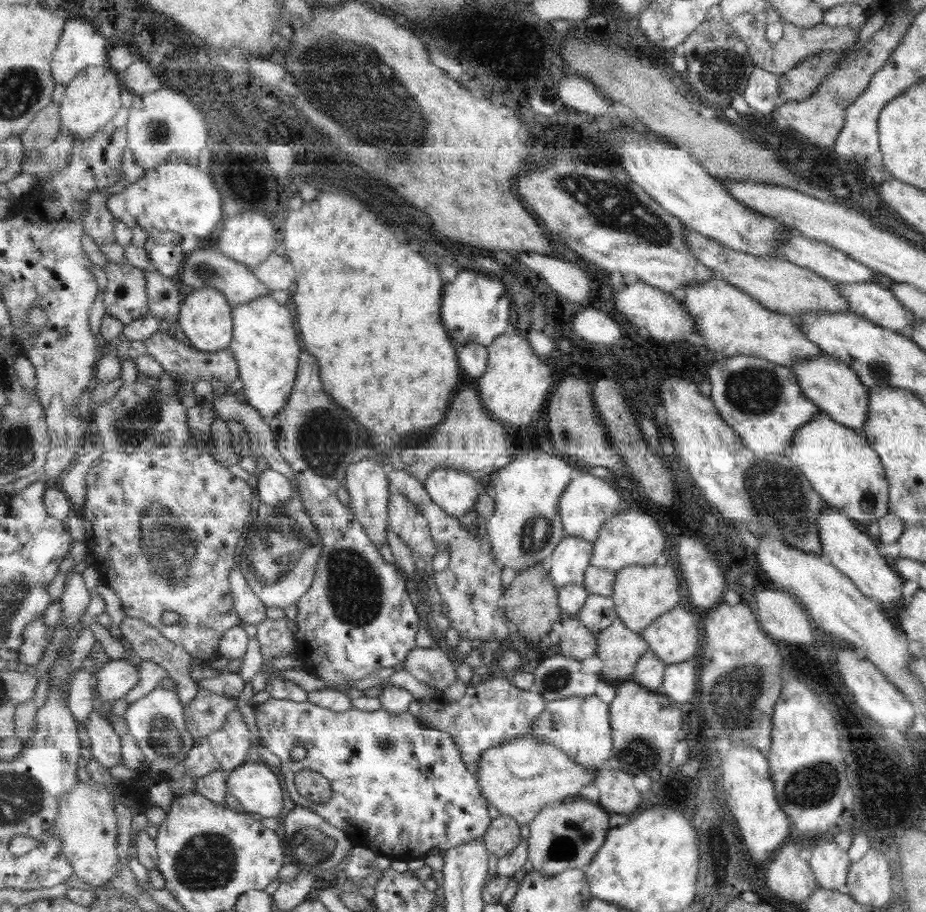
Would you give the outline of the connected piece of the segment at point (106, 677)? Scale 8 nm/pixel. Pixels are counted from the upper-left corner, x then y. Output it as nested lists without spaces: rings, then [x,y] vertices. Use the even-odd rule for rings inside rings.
[[[127,660],[107,661],[97,672],[97,698],[101,702],[121,700],[139,684],[141,672],[137,665],[129,664]]]

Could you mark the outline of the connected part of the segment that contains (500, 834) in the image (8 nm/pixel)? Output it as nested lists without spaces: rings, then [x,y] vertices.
[[[500,813],[492,820],[484,841],[491,854],[501,858],[515,850],[521,840],[521,825],[514,816]]]

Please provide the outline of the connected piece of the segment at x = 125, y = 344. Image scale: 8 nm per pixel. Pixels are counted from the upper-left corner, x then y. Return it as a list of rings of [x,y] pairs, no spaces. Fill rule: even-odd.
[[[163,330],[155,332],[150,339],[123,341],[116,346],[116,356],[119,357],[121,362],[125,361],[125,359],[135,359],[137,361],[145,353],[149,353],[155,356],[155,359],[161,361],[165,371],[177,373],[179,381],[183,378],[183,380],[190,380],[192,384],[195,384],[201,379],[208,382],[216,379],[226,383],[226,386],[228,386],[233,380],[240,378],[240,364],[237,363],[237,357],[233,353],[233,349],[226,348],[217,352],[199,351],[195,347],[186,346],[181,340],[176,339],[175,336],[171,337],[168,332]]]

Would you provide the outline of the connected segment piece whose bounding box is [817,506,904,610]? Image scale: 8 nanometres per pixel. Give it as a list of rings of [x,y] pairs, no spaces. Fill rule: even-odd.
[[[829,506],[821,511],[822,514],[817,518],[817,531],[821,541],[821,554],[825,560],[846,576],[861,594],[874,599],[877,604],[891,604],[894,606],[893,610],[901,606],[901,587],[904,580],[890,566],[889,560],[877,553],[877,545],[871,543],[865,533],[853,526],[851,519],[844,518],[838,511]]]

